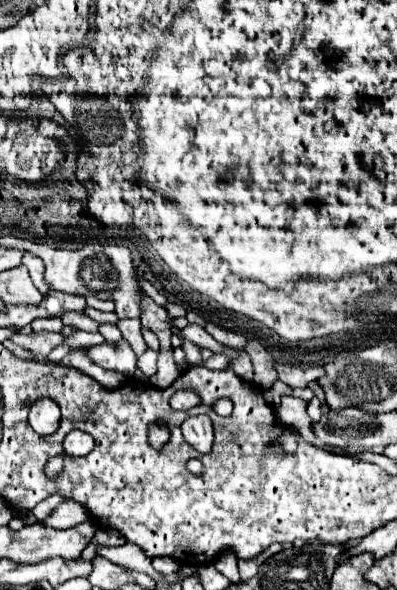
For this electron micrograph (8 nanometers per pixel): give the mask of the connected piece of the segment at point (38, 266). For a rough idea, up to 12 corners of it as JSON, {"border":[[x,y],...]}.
{"border":[[25,253],[23,265],[29,269],[35,287],[49,293],[43,281],[43,261]]}

